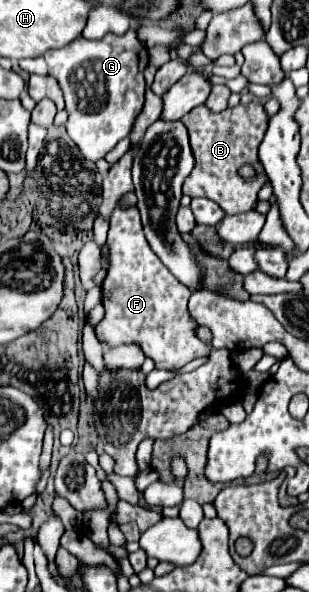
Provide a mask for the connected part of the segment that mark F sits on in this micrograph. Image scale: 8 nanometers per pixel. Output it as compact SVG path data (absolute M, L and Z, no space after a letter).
M137 208L115 210L111 214L107 246L109 246L109 256L111 256L111 268L109 268L107 278L103 282L105 316L95 326L95 334L97 334L99 342L105 344L105 346L119 346L119 344L135 342L143 348L145 356L155 360L155 368L165 368L165 370L179 370L187 362L191 362L193 358L209 356L211 348L195 336L195 322L189 318L189 312L187 312L187 300L191 296L191 290L185 288L161 264L161 260L157 260L157 254L151 252L151 248L145 240L145 234L141 230L141 220L139 220L139 210Z

